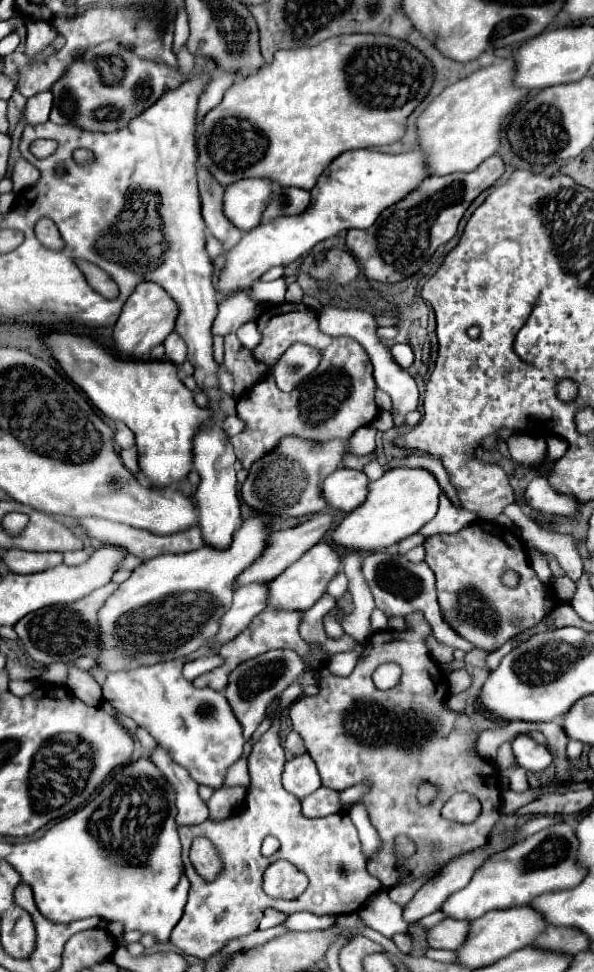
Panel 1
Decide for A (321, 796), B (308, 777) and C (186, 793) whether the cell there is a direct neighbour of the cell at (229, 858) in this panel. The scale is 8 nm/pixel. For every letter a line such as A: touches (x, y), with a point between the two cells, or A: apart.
A: touches (318, 816)
B: touches (284, 786)
C: touches (193, 825)

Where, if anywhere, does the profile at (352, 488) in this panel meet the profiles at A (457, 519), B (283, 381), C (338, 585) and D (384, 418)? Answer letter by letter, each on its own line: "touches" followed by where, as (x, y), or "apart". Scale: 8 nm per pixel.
A: apart
B: apart
C: apart
D: apart

